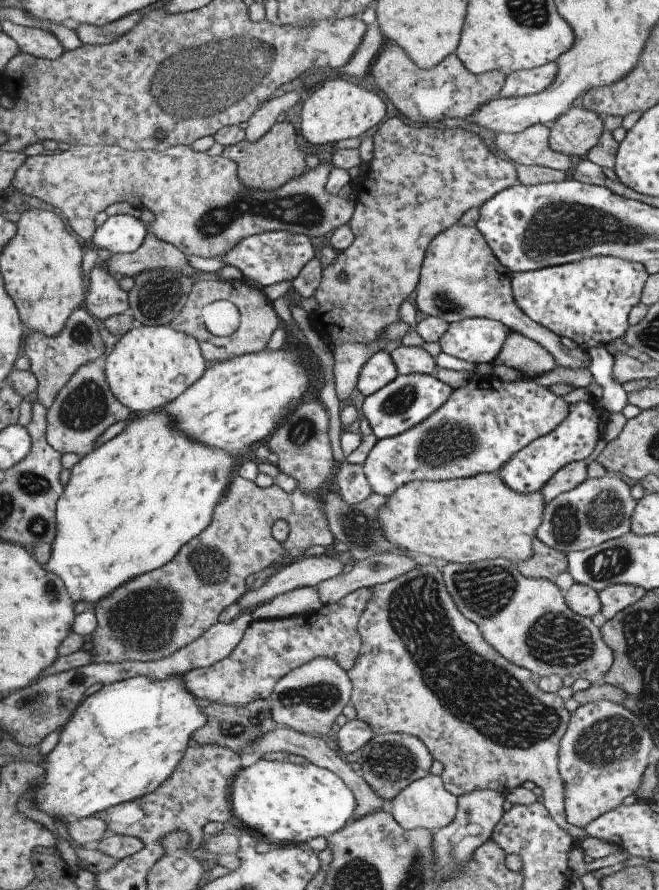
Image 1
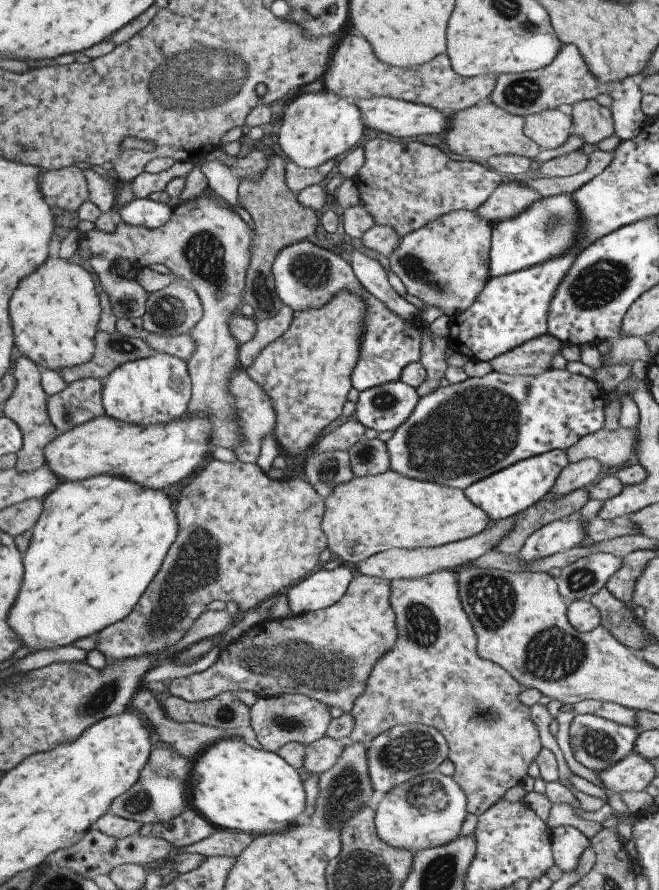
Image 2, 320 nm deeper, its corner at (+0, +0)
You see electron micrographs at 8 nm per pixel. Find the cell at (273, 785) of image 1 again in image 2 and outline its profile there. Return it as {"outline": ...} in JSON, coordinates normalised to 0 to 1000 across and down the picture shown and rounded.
{"outline":[[[357,826],[328,831],[311,839],[290,854],[290,863],[282,874],[287,891],[285,906],[302,913],[323,929],[361,933],[382,939],[419,936],[436,933],[442,927],[461,920],[461,890],[454,870],[439,861],[420,846],[384,840]]]}

